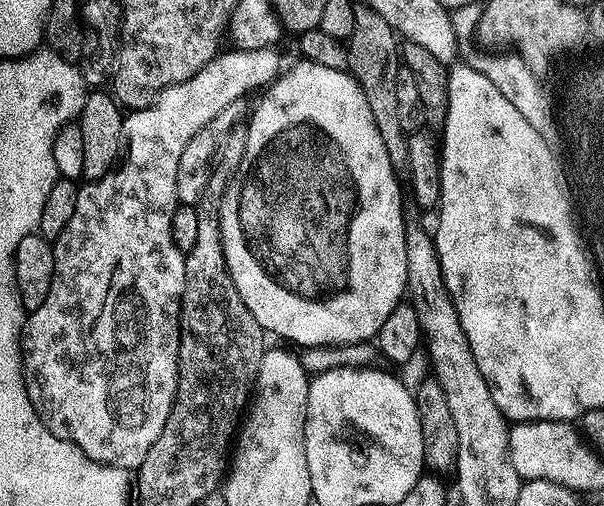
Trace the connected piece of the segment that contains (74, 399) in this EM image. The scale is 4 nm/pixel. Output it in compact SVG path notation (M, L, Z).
M260 47L259 49L251 49L250 51L238 51L236 49L222 50L211 62L203 65L203 69L199 69L195 73L195 77L191 77L187 81L183 81L179 85L171 85L163 88L162 91L154 98L152 103L145 107L138 107L130 110L124 116L121 125L121 134L127 140L127 146L123 151L123 158L119 165L114 166L112 171L108 171L101 179L94 179L86 182L84 185L78 186L77 200L75 201L75 213L71 213L71 221L67 221L67 225L63 229L63 233L59 233L59 237L53 243L53 256L55 257L55 269L53 270L53 280L51 281L51 289L47 293L47 297L43 301L43 305L39 305L39 309L28 312L25 320L25 326L21 329L21 341L19 350L21 352L21 371L25 375L25 388L27 389L27 397L31 401L31 405L35 409L35 413L45 422L46 429L52 435L60 439L69 439L79 449L83 449L83 453L89 459L94 459L96 463L106 463L112 467L121 467L125 471L132 472L134 469L143 465L143 457L147 457L147 449L151 449L151 445L155 445L155 437L159 437L159 433L163 433L163 425L167 425L167 417L171 413L171 405L173 398L177 392L177 346L181 340L181 294L183 293L183 281L185 280L185 256L182 251L176 248L175 242L171 237L171 219L174 209L178 206L177 201L177 169L179 165L179 156L183 153L183 145L187 145L187 141L191 141L191 137L195 137L195 133L199 133L199 129L203 125L207 125L207 121L211 121L219 113L223 113L223 109L227 109L227 105L231 105L236 99L248 96L248 91L260 92L262 89L269 86L283 70L281 59L276 55L276 50L273 47Z

